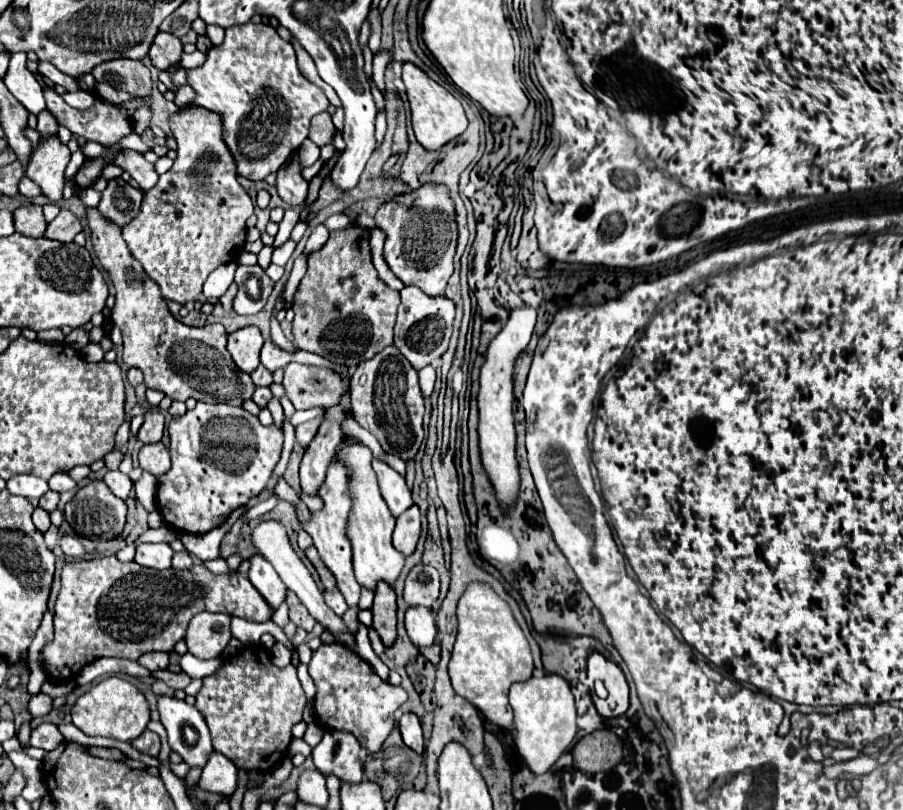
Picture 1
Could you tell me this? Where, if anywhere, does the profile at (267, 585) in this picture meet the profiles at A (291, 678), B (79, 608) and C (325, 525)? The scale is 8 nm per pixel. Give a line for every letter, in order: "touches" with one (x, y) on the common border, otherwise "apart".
A: apart
B: touches (259, 593)
C: apart

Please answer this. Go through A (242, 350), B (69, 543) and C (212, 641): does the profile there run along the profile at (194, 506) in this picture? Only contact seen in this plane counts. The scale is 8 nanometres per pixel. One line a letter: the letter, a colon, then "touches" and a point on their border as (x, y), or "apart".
A: apart
B: apart
C: apart

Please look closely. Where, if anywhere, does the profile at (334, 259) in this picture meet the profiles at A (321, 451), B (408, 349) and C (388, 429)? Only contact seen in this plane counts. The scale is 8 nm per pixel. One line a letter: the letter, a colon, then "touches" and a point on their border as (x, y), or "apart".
A: apart
B: touches (395, 317)
C: touches (372, 357)

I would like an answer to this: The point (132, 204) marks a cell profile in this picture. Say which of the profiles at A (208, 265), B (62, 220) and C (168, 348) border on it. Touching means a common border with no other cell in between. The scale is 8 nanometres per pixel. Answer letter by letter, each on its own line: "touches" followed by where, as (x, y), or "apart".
A: touches (137, 213)
B: apart
C: touches (108, 219)

